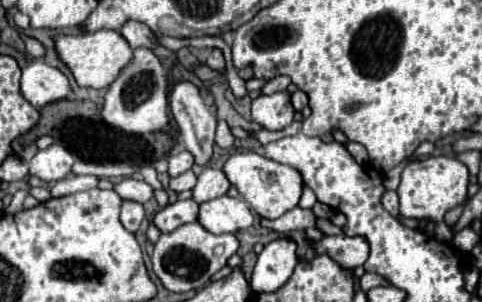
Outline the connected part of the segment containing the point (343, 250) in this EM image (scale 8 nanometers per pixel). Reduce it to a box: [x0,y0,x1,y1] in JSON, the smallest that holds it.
[314,234,370,268]

